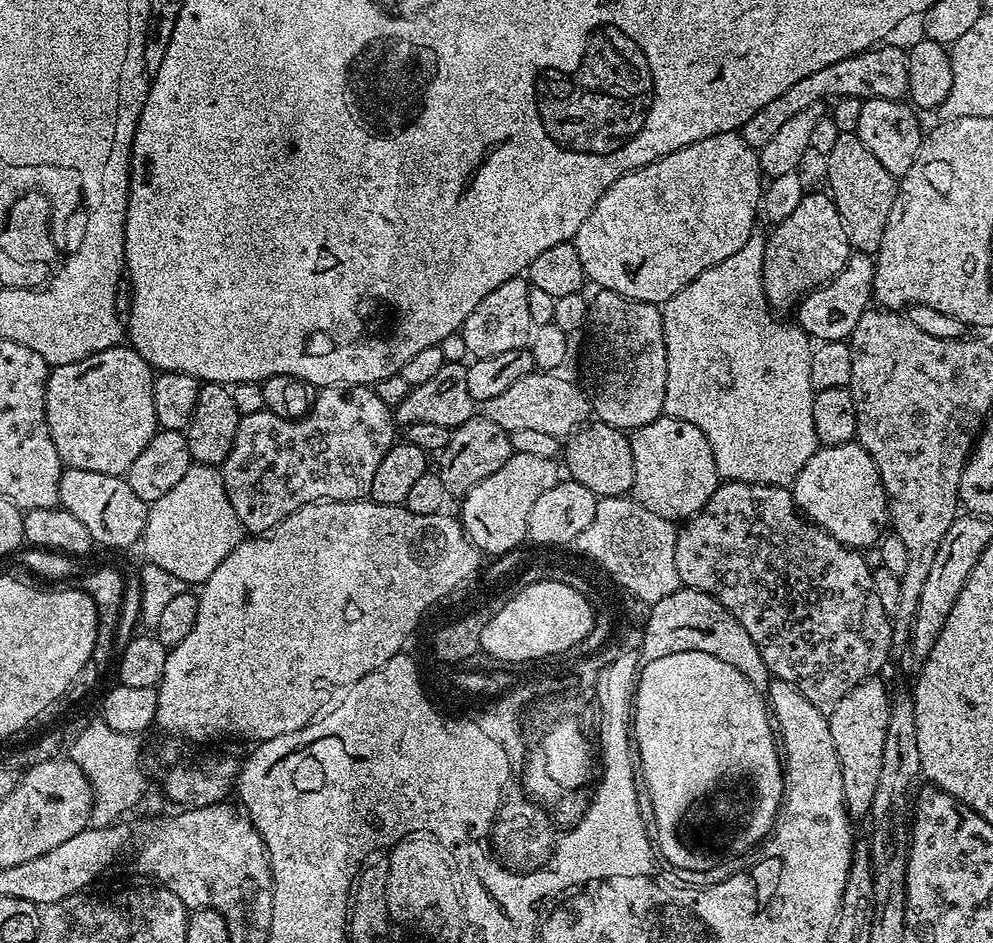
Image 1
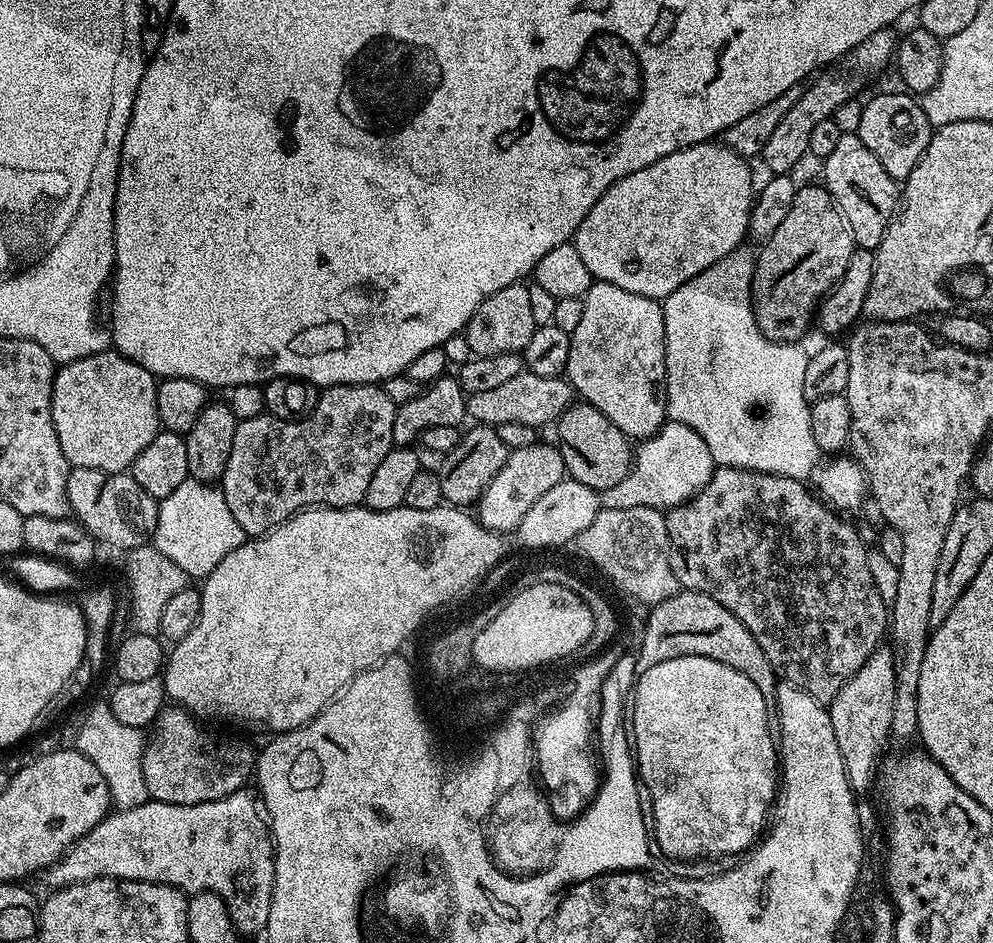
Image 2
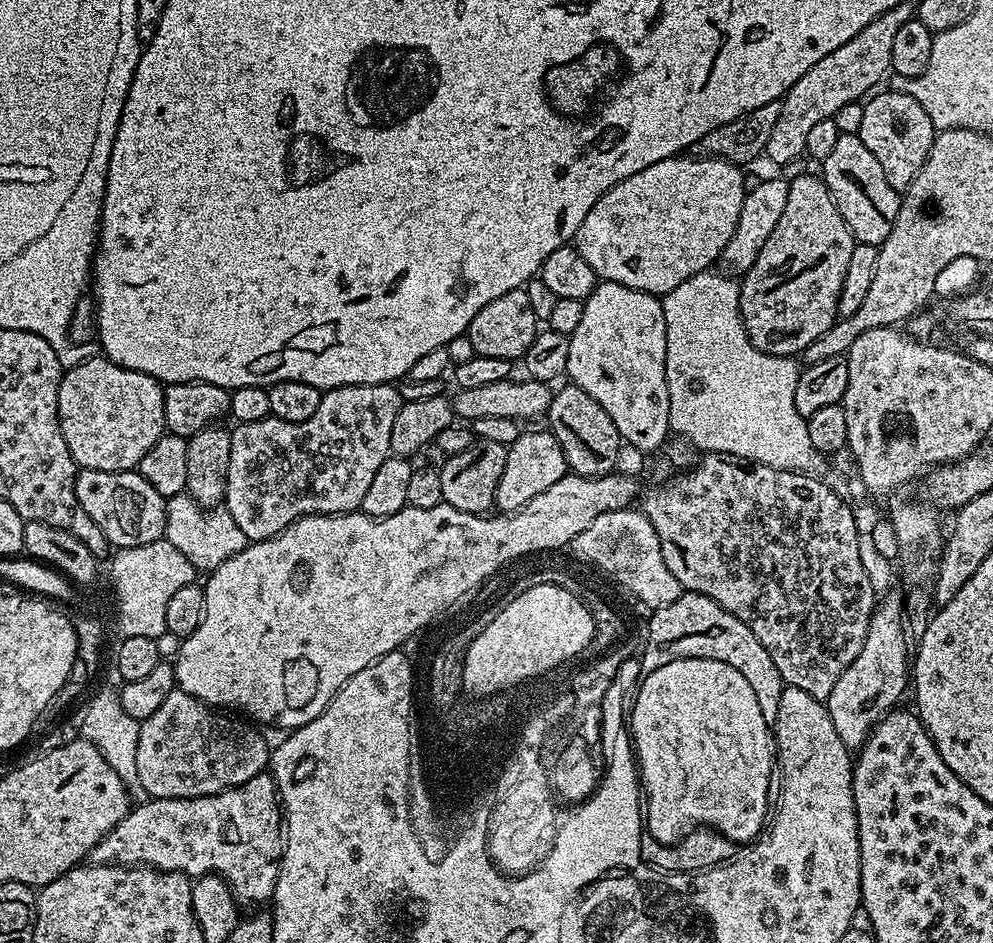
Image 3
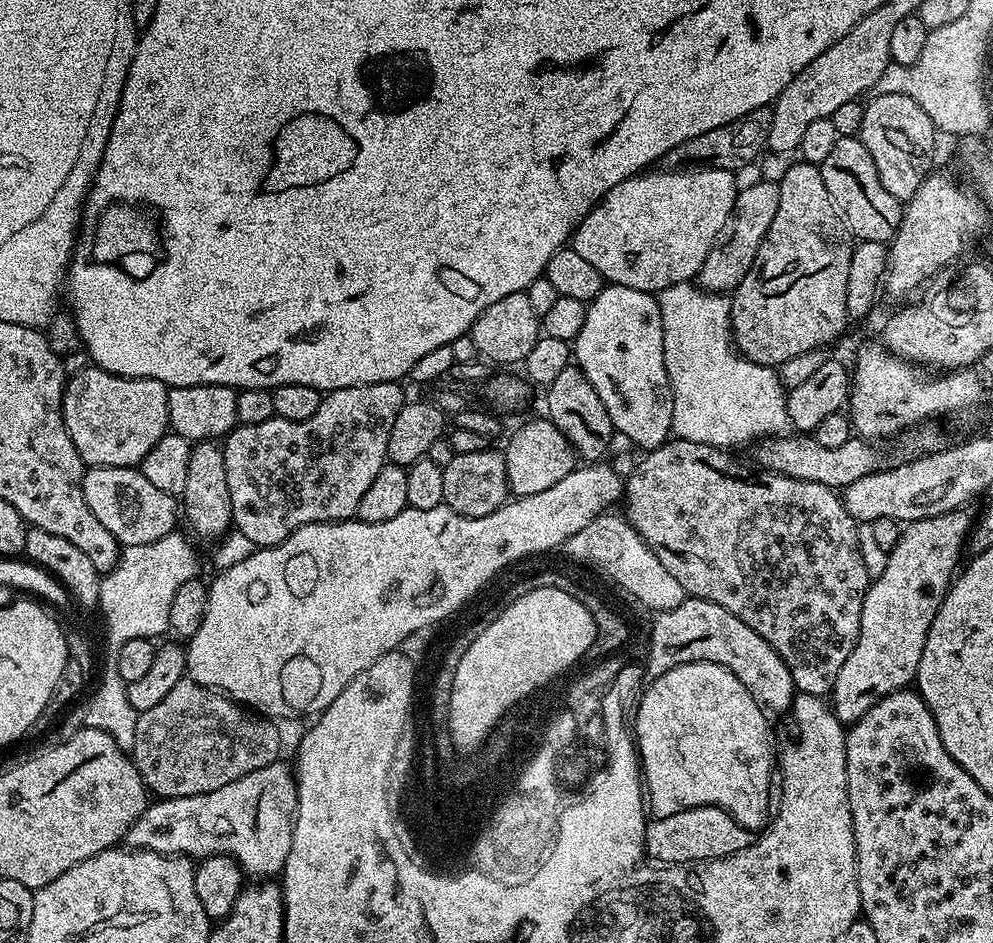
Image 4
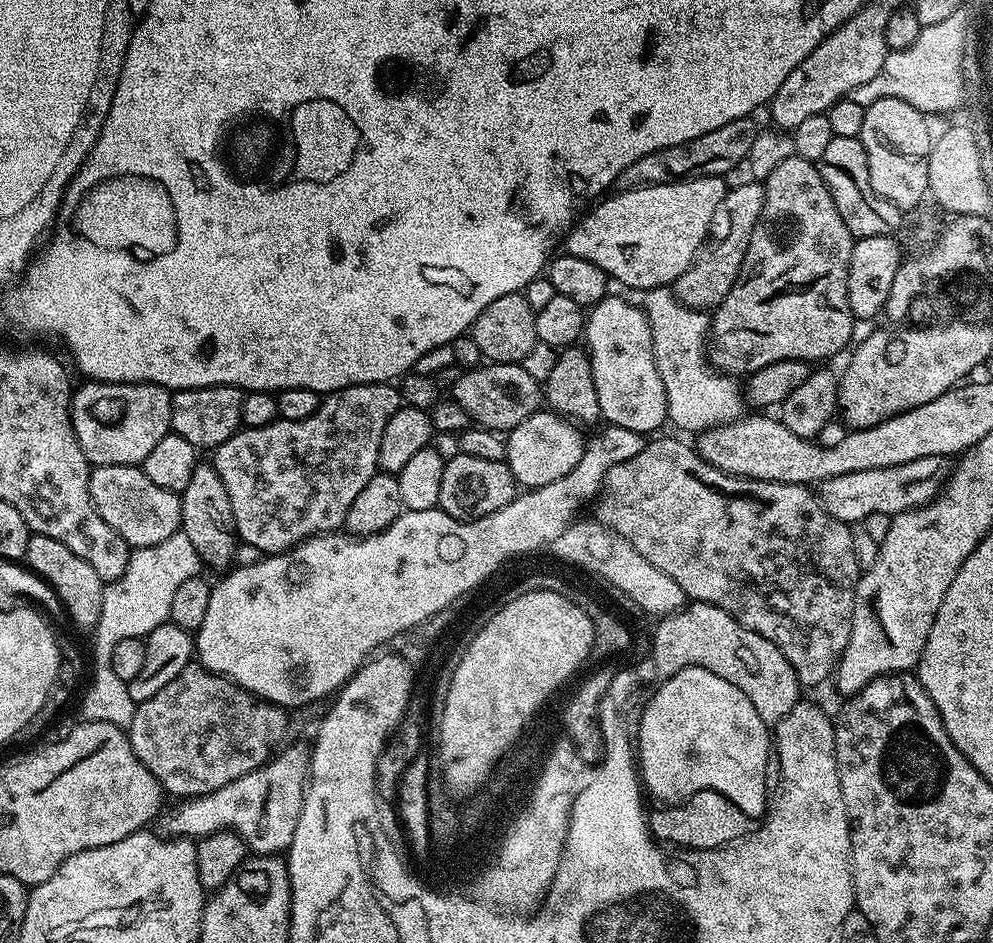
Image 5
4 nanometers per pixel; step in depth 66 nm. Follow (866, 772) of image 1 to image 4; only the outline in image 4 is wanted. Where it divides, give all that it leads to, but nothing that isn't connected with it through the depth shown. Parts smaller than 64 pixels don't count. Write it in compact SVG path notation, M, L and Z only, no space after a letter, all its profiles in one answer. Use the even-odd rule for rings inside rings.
M968 510L938 514L934 518L905 523L901 527L898 542L887 553L886 570L875 576L864 592L858 642L854 650L850 650L850 658L842 662L838 678L834 678L830 707L841 724L851 726L855 720L862 718L862 714L866 714L866 710L870 710L870 706L877 704L882 696L907 689L915 681L918 662L922 662L922 650L926 646L926 634L942 606L944 595L951 588L952 581L961 567L960 555L963 554L964 548L966 552L966 545L974 527L974 516L966 511Z

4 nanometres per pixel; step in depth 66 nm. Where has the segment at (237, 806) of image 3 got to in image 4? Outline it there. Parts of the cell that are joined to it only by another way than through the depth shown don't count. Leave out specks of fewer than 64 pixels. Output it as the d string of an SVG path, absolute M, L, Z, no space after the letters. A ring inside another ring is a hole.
M277 762L267 764L262 770L254 770L210 794L169 796L149 803L148 809L136 819L134 826L130 826L126 844L133 850L147 850L163 856L232 856L240 863L240 871L249 877L276 878L283 873L290 854L295 818L296 778L289 765L287 768L284 762Z

